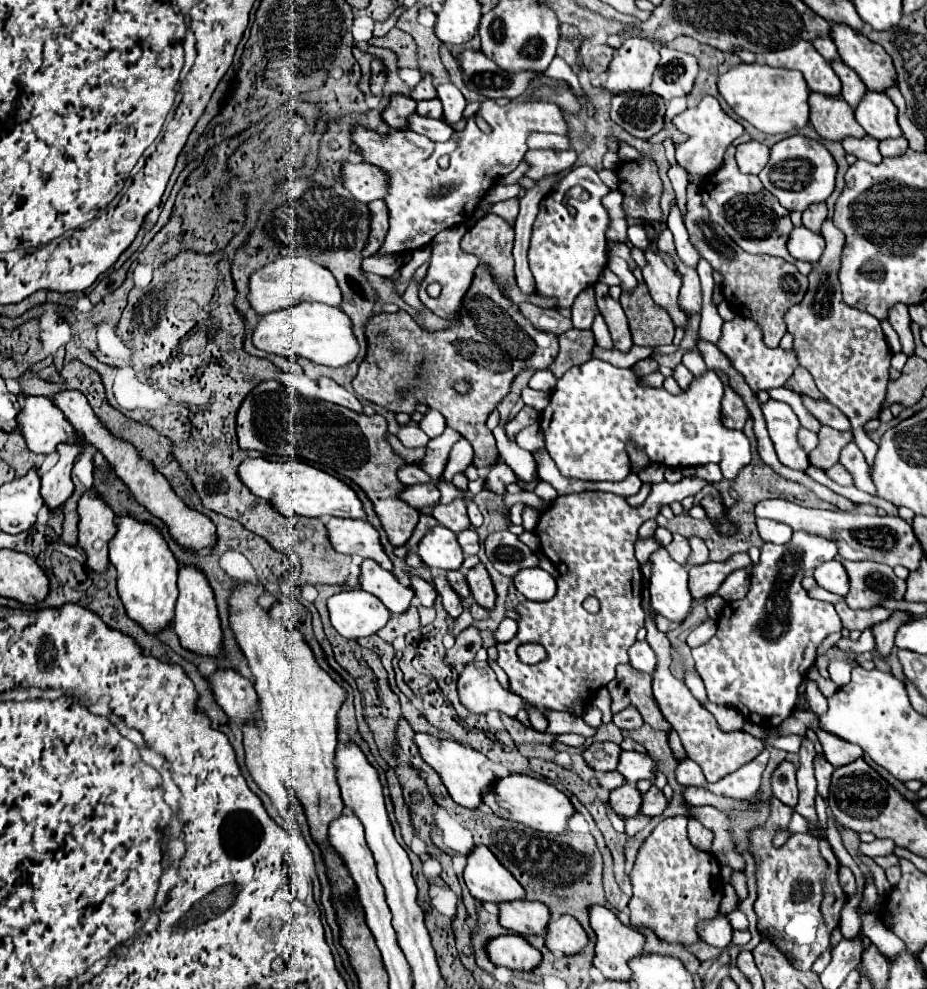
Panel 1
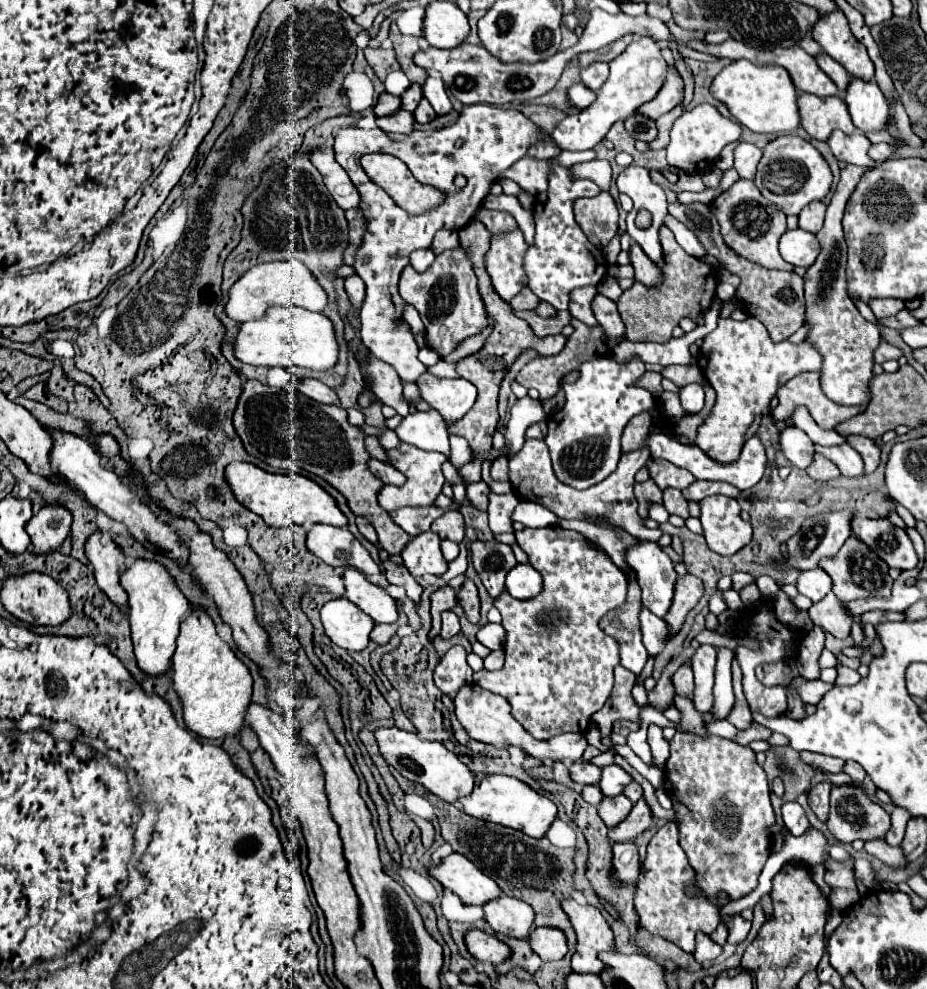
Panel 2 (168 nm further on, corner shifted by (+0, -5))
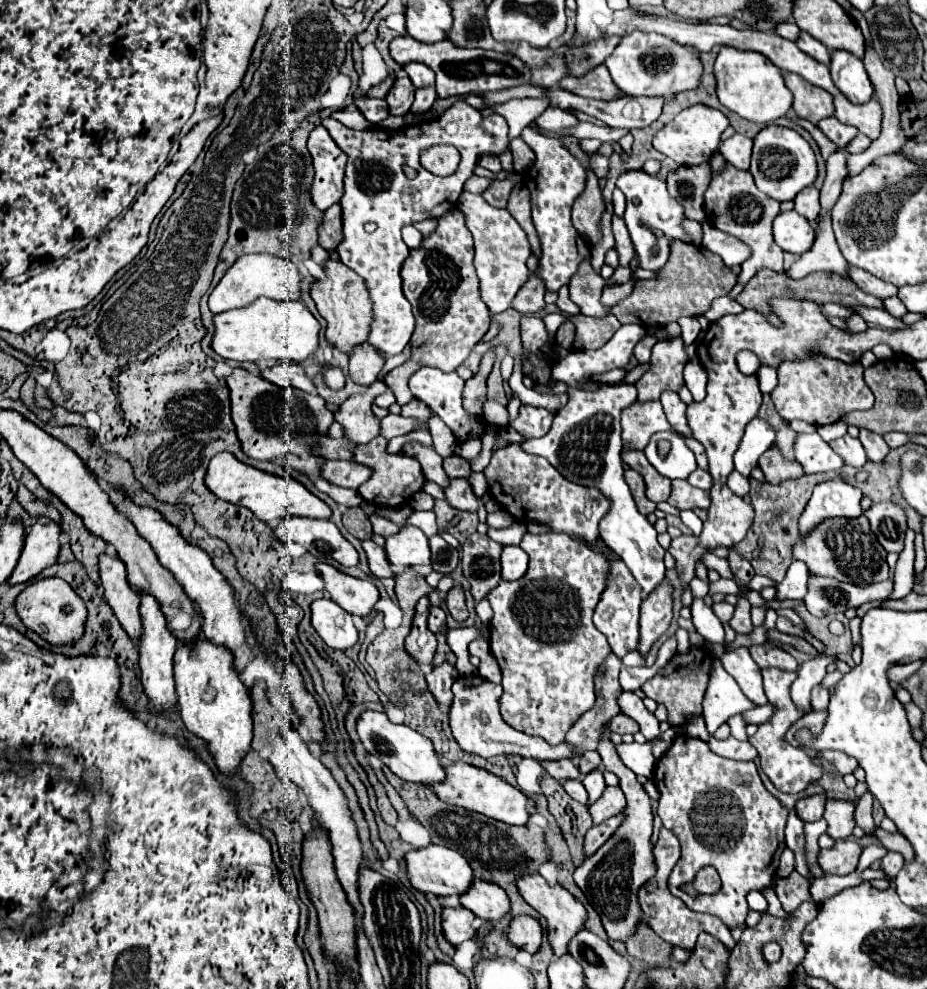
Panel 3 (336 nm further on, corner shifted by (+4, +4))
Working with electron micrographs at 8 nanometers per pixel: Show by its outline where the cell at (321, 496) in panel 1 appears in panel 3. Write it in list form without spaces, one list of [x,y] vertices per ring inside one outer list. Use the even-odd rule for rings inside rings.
[[[228,451],[218,453],[210,461],[204,481],[216,497],[222,497],[224,501],[230,501],[234,505],[248,507],[264,523],[276,523],[278,519],[288,519],[292,515],[316,517],[316,519],[330,519],[330,515],[332,515],[332,509],[322,499],[318,499],[314,493],[310,493],[302,483],[260,471],[256,467],[250,467],[250,465],[238,461]]]

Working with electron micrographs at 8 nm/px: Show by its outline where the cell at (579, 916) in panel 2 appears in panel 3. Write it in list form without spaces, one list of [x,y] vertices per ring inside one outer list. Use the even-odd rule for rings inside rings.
[[[524,875],[518,879],[518,891],[522,893],[524,901],[530,903],[542,917],[548,921],[548,941],[556,957],[568,953],[568,942],[584,927],[584,921],[588,917],[586,907],[580,899],[576,899],[568,889],[562,885],[550,885],[542,875]]]

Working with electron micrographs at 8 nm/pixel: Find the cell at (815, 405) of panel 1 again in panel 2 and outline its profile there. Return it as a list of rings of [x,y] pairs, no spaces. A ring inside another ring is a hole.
[[[848,436],[848,444],[860,452],[860,456],[866,464],[865,475],[874,472],[878,468],[878,464],[880,464],[880,446],[872,438]]]

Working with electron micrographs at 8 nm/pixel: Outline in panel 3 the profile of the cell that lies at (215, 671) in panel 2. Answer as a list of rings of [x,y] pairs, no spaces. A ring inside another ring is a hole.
[[[198,635],[196,639],[184,643],[178,641],[176,653],[174,653],[174,681],[176,681],[176,695],[178,695],[178,709],[182,715],[182,721],[186,729],[198,737],[202,737],[208,743],[210,753],[216,759],[216,765],[222,771],[236,771],[242,757],[250,749],[252,741],[252,697],[246,685],[240,679],[240,673],[234,667],[234,655],[224,647],[216,645],[204,635]]]

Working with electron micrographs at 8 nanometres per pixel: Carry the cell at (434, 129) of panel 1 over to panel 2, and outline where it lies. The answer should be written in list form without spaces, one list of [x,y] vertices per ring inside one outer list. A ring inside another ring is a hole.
[[[396,110],[390,116],[382,116],[376,118],[376,126],[384,132],[400,132],[400,134],[410,134],[412,132],[412,124],[414,124],[414,116],[404,112],[404,110]]]

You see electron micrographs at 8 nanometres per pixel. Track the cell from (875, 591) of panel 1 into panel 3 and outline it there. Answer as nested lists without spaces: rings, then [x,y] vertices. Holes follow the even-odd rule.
[[[862,515],[856,519],[828,519],[828,523],[820,523],[820,527],[816,527],[816,531],[812,531],[804,543],[800,543],[800,539],[796,541],[794,557],[804,561],[812,575],[840,579],[844,583],[870,585],[890,577],[886,551],[876,541],[876,535],[868,527],[868,519]]]

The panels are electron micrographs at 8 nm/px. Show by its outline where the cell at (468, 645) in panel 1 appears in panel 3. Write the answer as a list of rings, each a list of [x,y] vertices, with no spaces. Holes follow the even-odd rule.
[[[448,661],[432,667],[432,671],[426,673],[428,689],[432,691],[432,695],[436,697],[436,701],[440,703],[440,707],[444,711],[450,709],[450,703],[452,703],[452,691],[450,691],[450,687],[452,687],[454,679],[458,679],[458,671]]]

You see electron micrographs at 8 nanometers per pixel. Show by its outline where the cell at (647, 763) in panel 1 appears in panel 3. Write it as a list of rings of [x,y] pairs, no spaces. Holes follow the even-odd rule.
[[[600,767],[594,769],[594,771],[590,771],[588,775],[584,775],[582,783],[584,783],[584,787],[586,787],[588,795],[590,795],[590,803],[594,803],[594,801],[602,795],[602,791],[606,789],[604,775],[602,775],[602,769],[600,769]]]

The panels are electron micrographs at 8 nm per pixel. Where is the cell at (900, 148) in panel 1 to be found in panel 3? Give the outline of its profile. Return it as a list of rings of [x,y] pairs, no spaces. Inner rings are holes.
[[[858,133],[856,139],[852,139],[852,143],[846,147],[846,151],[848,151],[848,153],[862,153],[864,149],[868,149],[870,143],[872,143],[872,141],[870,141],[866,135]]]

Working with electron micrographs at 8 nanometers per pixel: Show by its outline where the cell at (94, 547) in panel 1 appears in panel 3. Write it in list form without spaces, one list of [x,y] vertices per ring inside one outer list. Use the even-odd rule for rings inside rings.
[[[108,553],[98,557],[100,567],[100,585],[104,589],[104,597],[112,607],[114,615],[122,623],[124,631],[136,641],[140,635],[140,617],[138,617],[138,595],[132,591],[132,585],[126,577],[126,565]]]

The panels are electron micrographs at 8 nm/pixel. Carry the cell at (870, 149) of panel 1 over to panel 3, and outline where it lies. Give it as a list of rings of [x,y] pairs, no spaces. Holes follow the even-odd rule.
[[[826,117],[818,123],[818,127],[822,129],[822,133],[838,147],[838,149],[846,149],[846,145],[858,135],[858,129],[852,125],[844,125],[840,123],[836,117]]]

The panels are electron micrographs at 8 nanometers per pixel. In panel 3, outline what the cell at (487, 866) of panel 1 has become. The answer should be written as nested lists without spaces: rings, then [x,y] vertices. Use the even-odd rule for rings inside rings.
[[[434,845],[434,847],[408,851],[406,863],[408,863],[408,877],[410,877],[412,887],[416,887],[422,893],[434,893],[438,897],[464,895],[464,891],[468,891],[468,887],[474,881],[474,873],[472,873],[472,867],[468,865],[468,861],[458,851],[452,851],[448,847]]]

